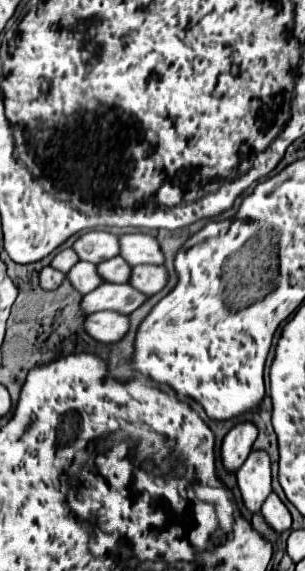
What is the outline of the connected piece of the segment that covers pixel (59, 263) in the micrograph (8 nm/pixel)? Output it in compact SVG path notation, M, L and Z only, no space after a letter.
M62 250L62 252L58 252L58 254L54 256L54 260L50 262L50 266L66 274L76 262L78 262L78 256L74 254L74 250Z

